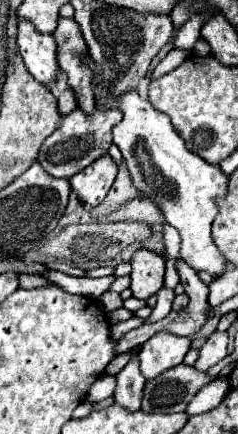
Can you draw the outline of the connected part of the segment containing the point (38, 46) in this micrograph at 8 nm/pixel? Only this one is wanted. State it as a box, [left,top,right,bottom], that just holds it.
[18,22,60,88]

